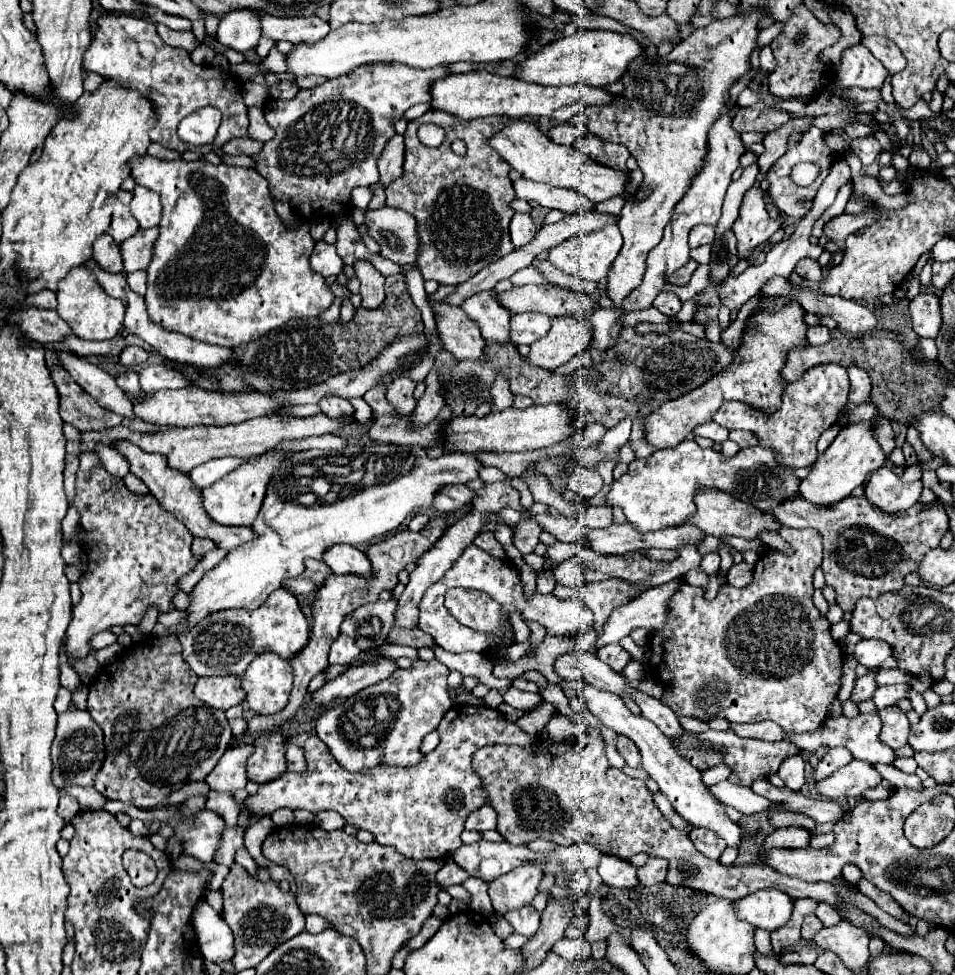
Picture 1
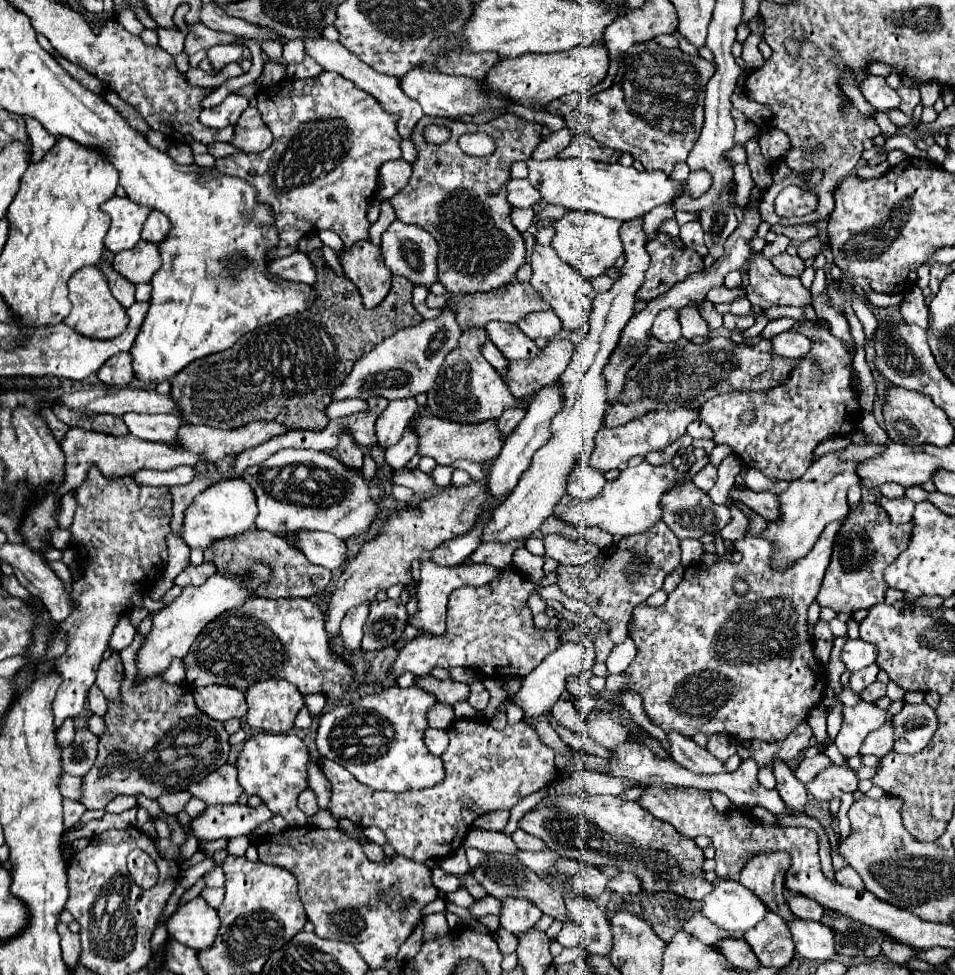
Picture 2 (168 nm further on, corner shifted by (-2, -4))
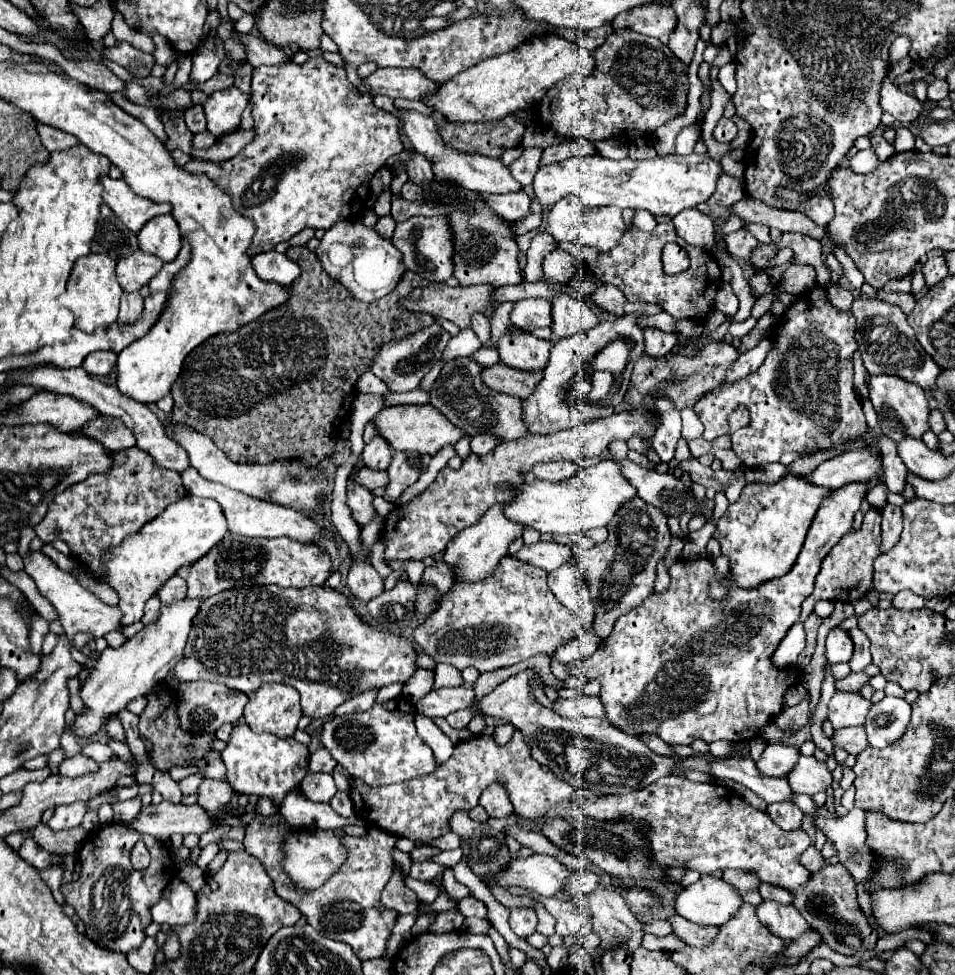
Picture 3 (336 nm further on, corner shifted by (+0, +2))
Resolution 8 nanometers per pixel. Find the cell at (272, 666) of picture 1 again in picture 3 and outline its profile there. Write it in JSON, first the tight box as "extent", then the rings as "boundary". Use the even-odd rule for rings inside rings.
{"extent":[243,683,301,737],"boundary":[[[279,683],[261,685],[251,693],[243,713],[245,723],[255,733],[273,733],[277,737],[293,735],[301,715],[299,693]]]}

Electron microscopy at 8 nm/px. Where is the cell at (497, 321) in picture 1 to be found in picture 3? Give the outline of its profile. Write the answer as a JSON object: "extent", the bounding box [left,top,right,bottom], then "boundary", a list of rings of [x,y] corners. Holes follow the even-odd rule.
{"extent":[497,327,549,369],"boundary":[[[509,327],[497,343],[501,361],[515,369],[545,369],[549,361],[549,349],[549,341],[537,339],[531,333],[513,327]]]}

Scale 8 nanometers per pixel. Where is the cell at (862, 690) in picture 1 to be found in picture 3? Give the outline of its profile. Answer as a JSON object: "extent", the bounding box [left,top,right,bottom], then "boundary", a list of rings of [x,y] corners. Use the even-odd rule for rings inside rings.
{"extent":[849,627,873,673],"boundary":[[[857,627],[851,629],[849,635],[851,635],[853,643],[855,643],[855,653],[853,653],[851,661],[849,661],[849,667],[851,667],[851,671],[857,673],[857,671],[863,671],[867,665],[873,663],[871,651],[869,651],[871,645],[869,645],[869,641],[867,641],[867,635],[865,635],[863,631],[859,631]]]}

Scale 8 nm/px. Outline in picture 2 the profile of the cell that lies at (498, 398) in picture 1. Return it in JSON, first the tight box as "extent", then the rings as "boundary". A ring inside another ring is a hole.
{"extent":[481,339,509,375],"boundary":[[[487,339],[485,345],[481,347],[481,355],[483,355],[483,357],[485,357],[485,359],[487,359],[487,361],[489,361],[489,363],[503,375],[503,371],[505,371],[503,367],[507,367],[509,361],[501,355],[501,351],[497,351],[497,347],[493,347],[493,343],[491,343],[489,339]]]}

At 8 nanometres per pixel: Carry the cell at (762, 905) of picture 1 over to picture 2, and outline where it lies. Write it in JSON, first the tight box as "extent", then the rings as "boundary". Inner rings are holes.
{"extent":[701,879,769,931],"boundary":[[[721,879],[701,903],[701,915],[725,931],[747,931],[769,911],[757,895],[733,879]]]}

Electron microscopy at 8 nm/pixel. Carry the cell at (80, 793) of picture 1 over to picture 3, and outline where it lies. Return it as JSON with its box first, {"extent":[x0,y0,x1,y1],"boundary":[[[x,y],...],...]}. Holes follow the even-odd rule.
{"extent":[59,755,97,777],"boundary":[[[75,755],[75,757],[65,759],[59,765],[59,775],[61,777],[79,777],[79,775],[95,771],[95,769],[97,769],[97,763],[93,759],[85,757],[85,755]]]}

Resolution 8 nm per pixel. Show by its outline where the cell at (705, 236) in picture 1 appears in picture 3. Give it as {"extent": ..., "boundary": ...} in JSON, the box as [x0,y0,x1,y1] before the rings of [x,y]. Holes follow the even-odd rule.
{"extent":[673,209,715,251],"boundary":[[[685,209],[673,217],[673,225],[677,235],[685,239],[689,245],[697,245],[709,251],[715,245],[715,229],[713,219],[701,213],[699,209]]]}

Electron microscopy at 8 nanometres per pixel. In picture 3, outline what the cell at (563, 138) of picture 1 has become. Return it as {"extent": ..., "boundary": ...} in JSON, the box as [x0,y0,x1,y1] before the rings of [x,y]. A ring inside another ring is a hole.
{"extent":[509,147,541,187],"boundary":[[[529,147],[523,151],[523,155],[509,167],[511,175],[525,187],[531,185],[537,169],[539,169],[539,159],[541,159],[541,149],[539,147]]]}

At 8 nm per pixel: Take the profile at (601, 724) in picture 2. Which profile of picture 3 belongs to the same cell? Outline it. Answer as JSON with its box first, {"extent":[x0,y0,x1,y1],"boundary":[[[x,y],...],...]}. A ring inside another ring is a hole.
{"extent":[553,695,605,719],"boundary":[[[581,695],[577,699],[559,699],[553,705],[553,711],[567,719],[579,719],[579,717],[605,717],[605,707],[599,697],[587,697]]]}

